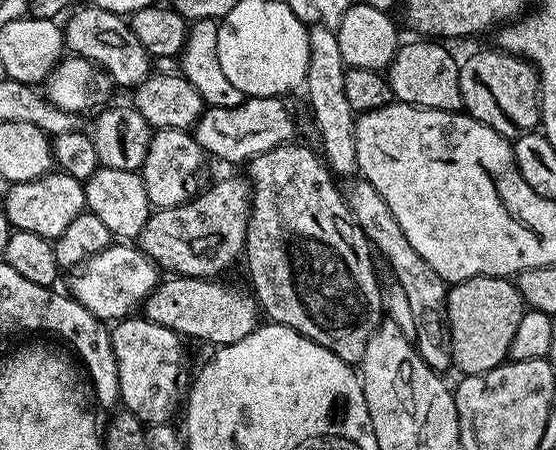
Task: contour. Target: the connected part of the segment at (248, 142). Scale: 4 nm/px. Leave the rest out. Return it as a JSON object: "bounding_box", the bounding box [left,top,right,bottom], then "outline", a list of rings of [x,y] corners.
{"bounding_box":[194,96,296,163],"outline":[[[274,96],[246,97],[242,105],[233,107],[208,107],[200,115],[194,134],[205,156],[225,159],[228,163],[240,163],[293,142],[296,136],[296,119],[285,100]]]}

